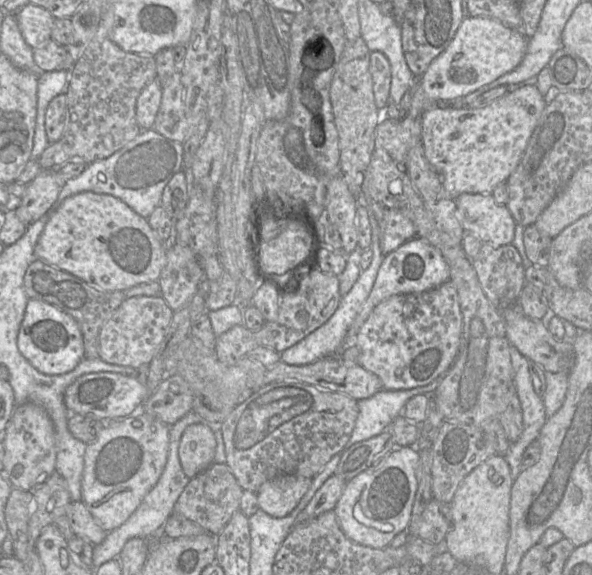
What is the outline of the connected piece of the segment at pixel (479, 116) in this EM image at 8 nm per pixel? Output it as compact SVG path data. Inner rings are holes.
M526 84L515 89L510 89L505 95L498 98L489 105L481 108L439 108L434 107L430 108L423 113L422 116L422 145L424 148L425 156L431 166L439 174L443 187L446 192L455 199L463 193L482 193L482 194L492 194L494 188L501 182L506 182L511 173L515 170L518 163L520 162L526 146L528 144L529 138L532 135L532 132L544 110L547 102L544 96L539 92L535 84Z

